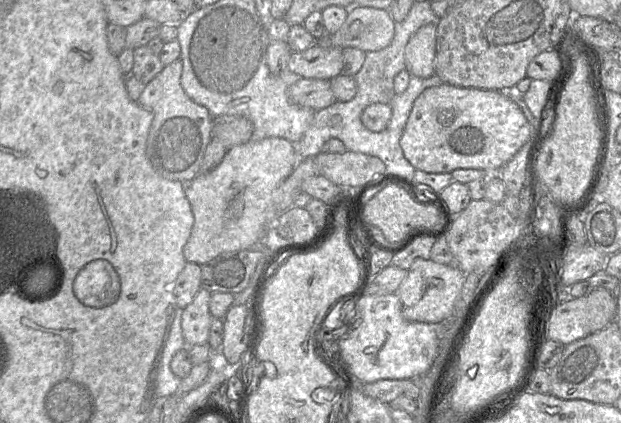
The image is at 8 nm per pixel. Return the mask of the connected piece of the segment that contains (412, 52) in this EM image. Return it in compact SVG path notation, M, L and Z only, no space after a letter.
M425 24L405 47L405 66L411 75L427 78L435 73L437 25Z

